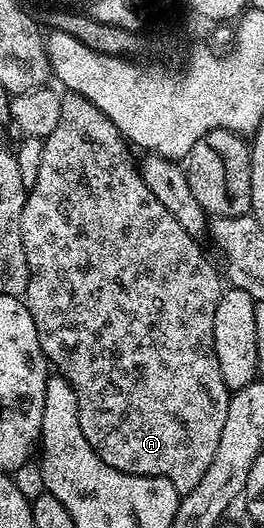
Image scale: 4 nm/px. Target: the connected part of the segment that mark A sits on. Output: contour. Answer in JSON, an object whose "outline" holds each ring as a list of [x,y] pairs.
{"outline":[[[65,91],[61,95],[59,125],[55,125],[55,133],[47,136],[40,147],[41,160],[37,163],[37,176],[31,179],[21,214],[21,236],[29,266],[29,284],[23,302],[35,321],[41,352],[56,372],[75,389],[79,429],[83,429],[87,445],[95,449],[103,462],[111,465],[111,469],[119,469],[128,475],[150,475],[171,481],[178,496],[191,493],[191,489],[203,481],[203,473],[207,473],[211,461],[215,461],[215,449],[219,449],[219,436],[223,434],[223,421],[227,421],[227,405],[231,394],[229,386],[223,381],[223,373],[219,373],[219,357],[215,353],[213,336],[215,309],[219,309],[223,290],[222,276],[217,276],[216,269],[201,252],[202,244],[192,239],[184,231],[183,225],[179,225],[171,213],[167,213],[159,197],[147,189],[138,164],[135,159],[133,163],[129,156],[131,147],[125,136],[94,103],[87,101],[87,97],[74,91]]]}

